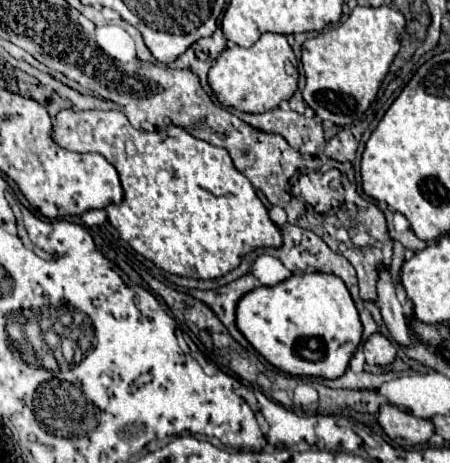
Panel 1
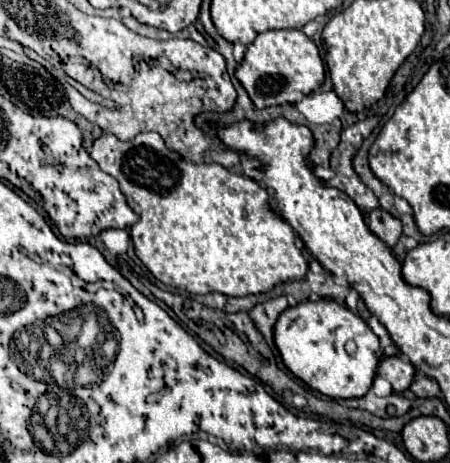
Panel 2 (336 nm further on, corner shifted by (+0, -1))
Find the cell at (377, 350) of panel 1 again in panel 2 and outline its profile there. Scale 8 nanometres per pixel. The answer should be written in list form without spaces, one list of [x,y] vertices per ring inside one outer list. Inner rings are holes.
[[[386,357],[380,361],[378,375],[388,379],[396,393],[402,393],[412,385],[412,377],[416,377],[416,367],[402,357]]]

